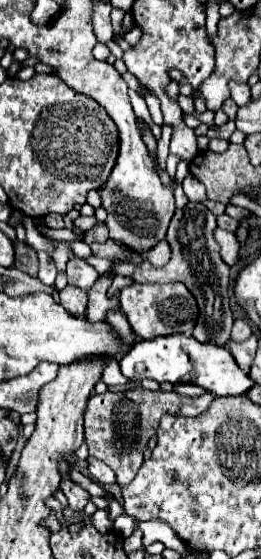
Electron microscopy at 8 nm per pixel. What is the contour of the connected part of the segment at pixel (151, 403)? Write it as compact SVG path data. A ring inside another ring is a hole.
M144 388L128 392L92 394L84 412L84 434L90 456L108 464L116 472L120 486L128 486L144 460L142 452L148 448L148 440L156 434L160 418L166 414L182 414L188 418L196 418L210 406L212 398L214 396L210 392L200 398L186 398L176 392L150 392Z

